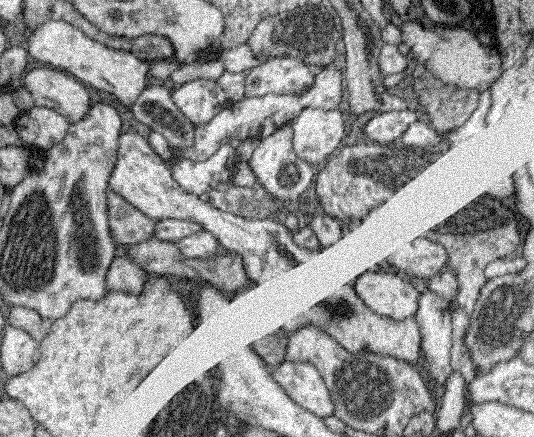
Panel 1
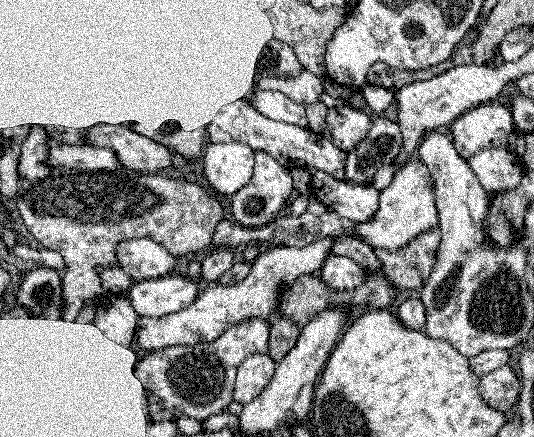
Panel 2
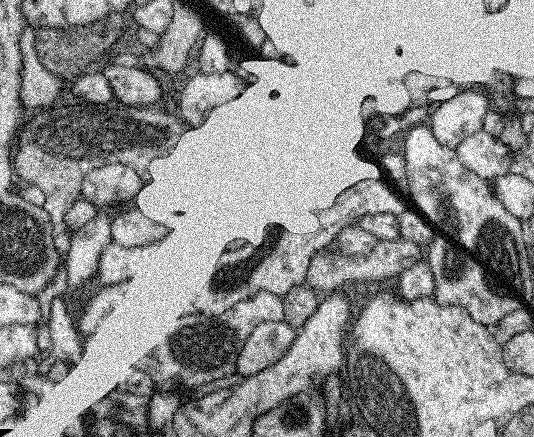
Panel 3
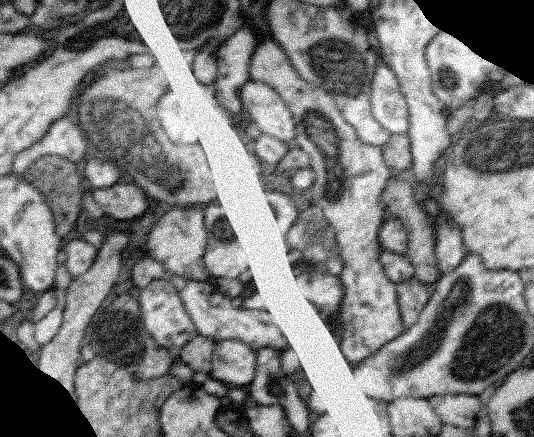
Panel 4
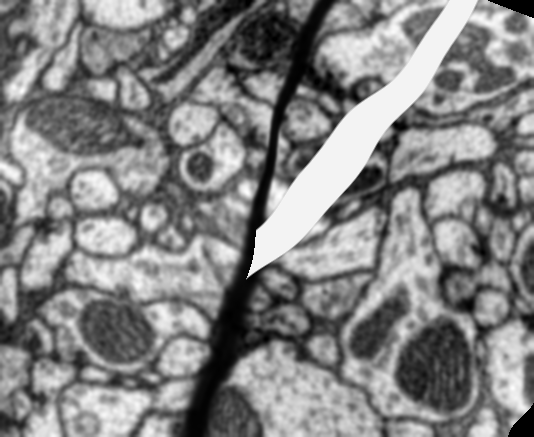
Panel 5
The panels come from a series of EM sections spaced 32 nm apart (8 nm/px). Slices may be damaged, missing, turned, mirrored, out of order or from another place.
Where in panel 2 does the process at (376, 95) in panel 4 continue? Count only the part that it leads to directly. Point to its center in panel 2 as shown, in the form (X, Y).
(255, 373)

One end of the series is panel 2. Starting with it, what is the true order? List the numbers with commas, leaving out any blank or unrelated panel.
2, 5, 1, 3, 4

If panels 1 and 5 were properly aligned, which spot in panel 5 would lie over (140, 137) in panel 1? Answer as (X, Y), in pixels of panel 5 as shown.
(371, 208)

